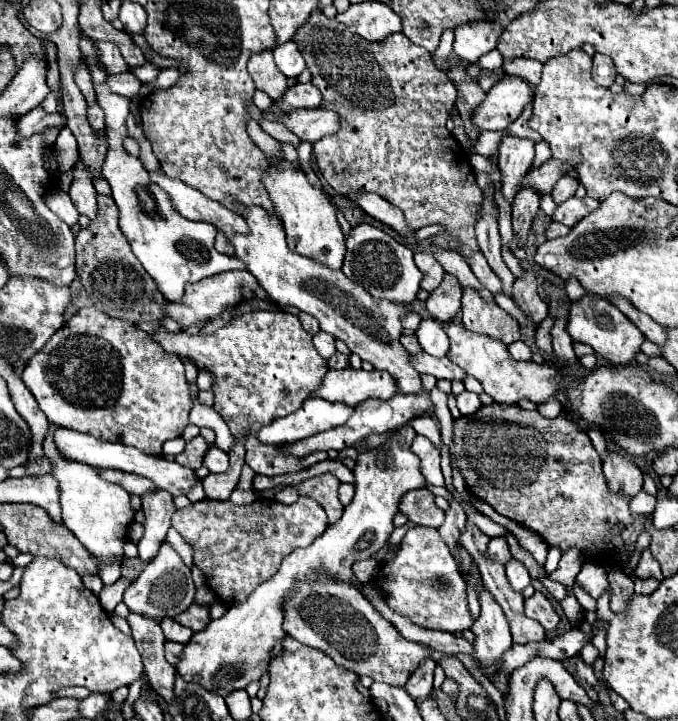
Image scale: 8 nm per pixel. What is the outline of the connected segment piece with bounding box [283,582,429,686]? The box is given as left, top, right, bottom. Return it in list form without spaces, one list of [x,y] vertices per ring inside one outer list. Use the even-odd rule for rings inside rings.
[[[315,582],[315,584],[301,584],[283,604],[285,610],[285,622],[283,622],[283,630],[297,638],[301,644],[313,646],[321,652],[325,652],[327,656],[331,656],[339,666],[353,670],[357,676],[371,676],[377,682],[387,682],[393,686],[405,686],[407,678],[411,676],[411,672],[417,668],[419,662],[429,658],[429,652],[425,650],[423,644],[417,642],[409,642],[405,640],[397,628],[385,620],[367,598],[363,598],[363,594],[347,584],[347,582]]]

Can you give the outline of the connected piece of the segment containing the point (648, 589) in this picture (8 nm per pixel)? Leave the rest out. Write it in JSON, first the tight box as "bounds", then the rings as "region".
{"bounds":[635,578,659,596],"region":[[[635,578],[635,594],[639,594],[639,596],[643,596],[643,594],[653,594],[653,592],[657,590],[657,586],[659,586],[659,582],[655,582],[653,578],[649,578],[649,580],[639,580],[639,578]]]}

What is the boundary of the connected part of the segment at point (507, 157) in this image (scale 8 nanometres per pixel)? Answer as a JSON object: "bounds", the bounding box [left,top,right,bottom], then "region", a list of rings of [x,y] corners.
{"bounds":[499,136,535,204],"region":[[[505,136],[501,140],[499,146],[499,172],[503,176],[501,194],[509,204],[513,204],[517,196],[523,176],[531,170],[533,158],[535,158],[533,140],[523,140],[513,136]]]}

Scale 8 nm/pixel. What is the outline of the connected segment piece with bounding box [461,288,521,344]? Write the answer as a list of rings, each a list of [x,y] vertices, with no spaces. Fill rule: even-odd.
[[[473,288],[463,290],[463,326],[475,334],[485,334],[513,344],[521,338],[519,324],[497,304],[485,302]]]

